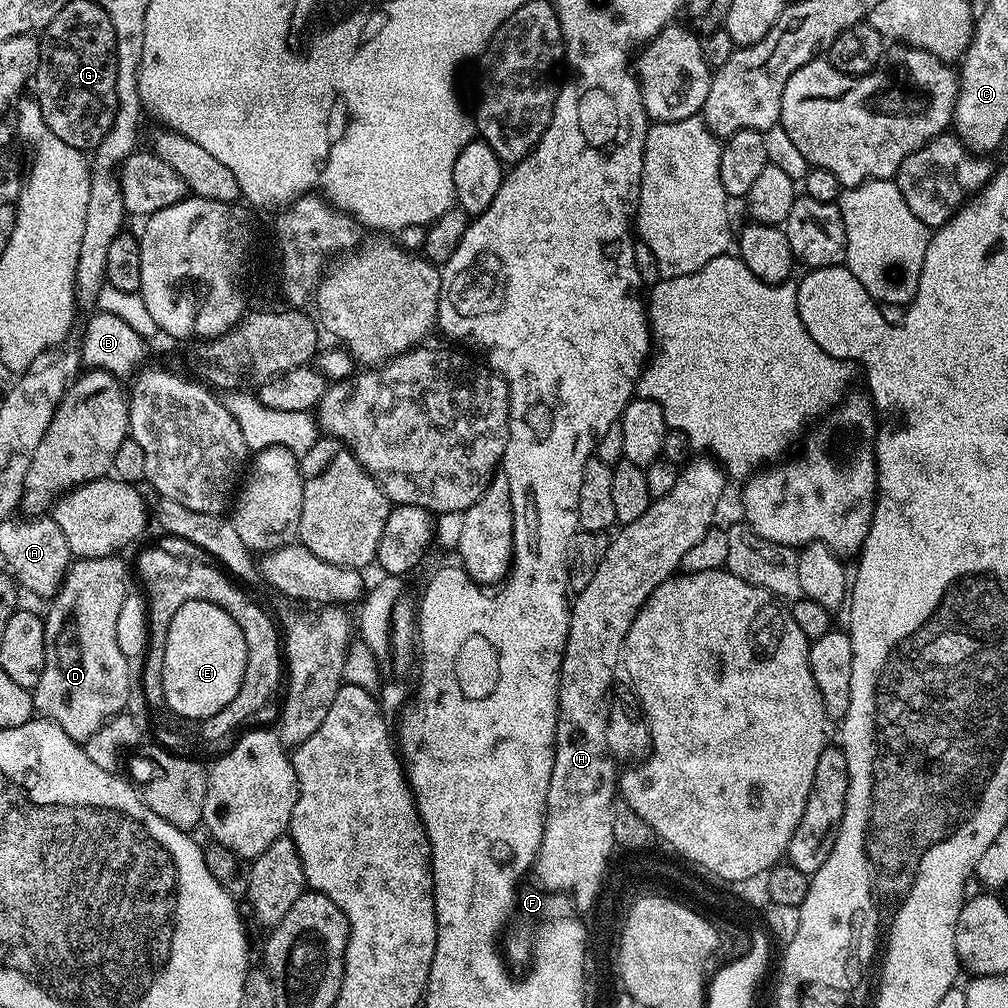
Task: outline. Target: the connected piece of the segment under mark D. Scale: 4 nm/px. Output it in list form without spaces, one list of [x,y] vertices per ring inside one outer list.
[[[119,555],[115,556],[90,556],[75,561],[65,574],[64,582],[59,592],[51,598],[48,612],[44,616],[44,629],[46,630],[46,666],[42,670],[42,678],[38,678],[38,686],[31,689],[32,707],[37,713],[40,712],[45,721],[57,724],[60,730],[68,735],[69,740],[83,742],[90,738],[90,734],[98,734],[98,730],[110,718],[121,715],[128,704],[128,695],[132,692],[132,672],[128,669],[128,660],[120,649],[120,611],[124,608],[124,595],[128,592],[128,572],[120,561]]]

